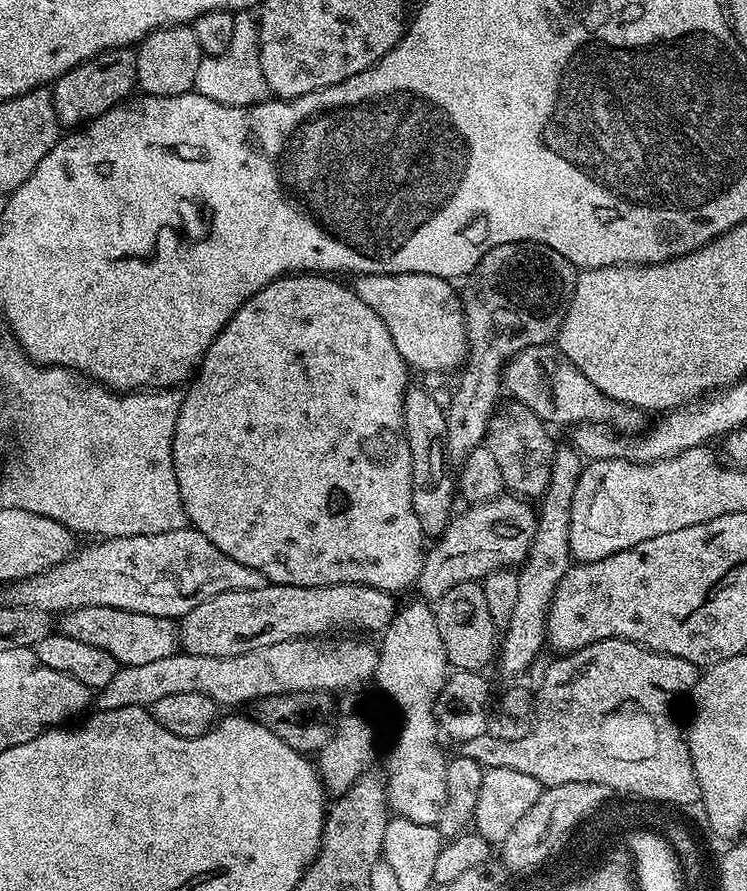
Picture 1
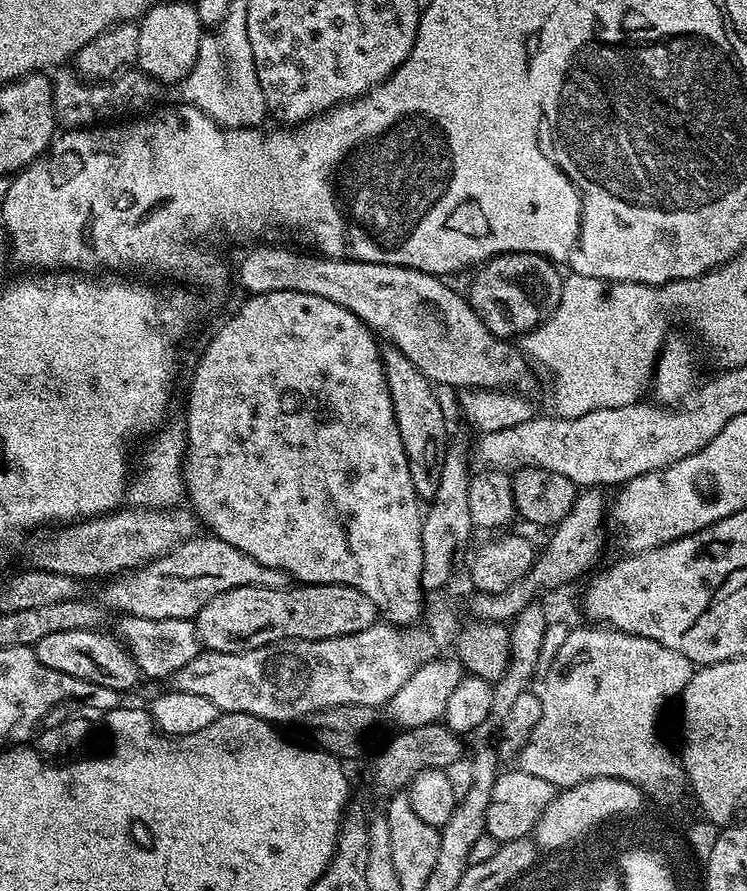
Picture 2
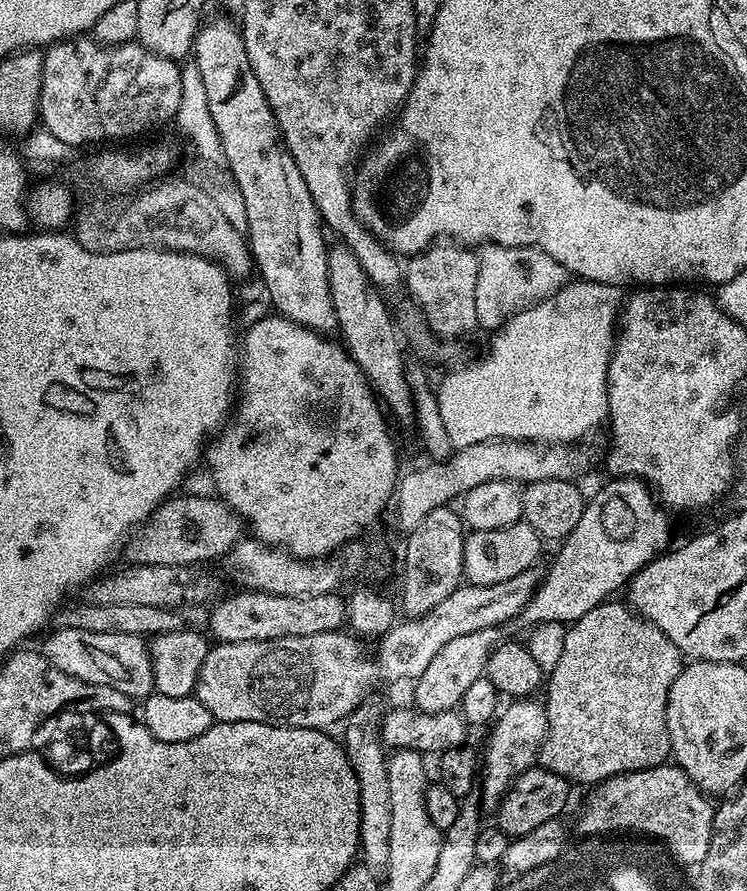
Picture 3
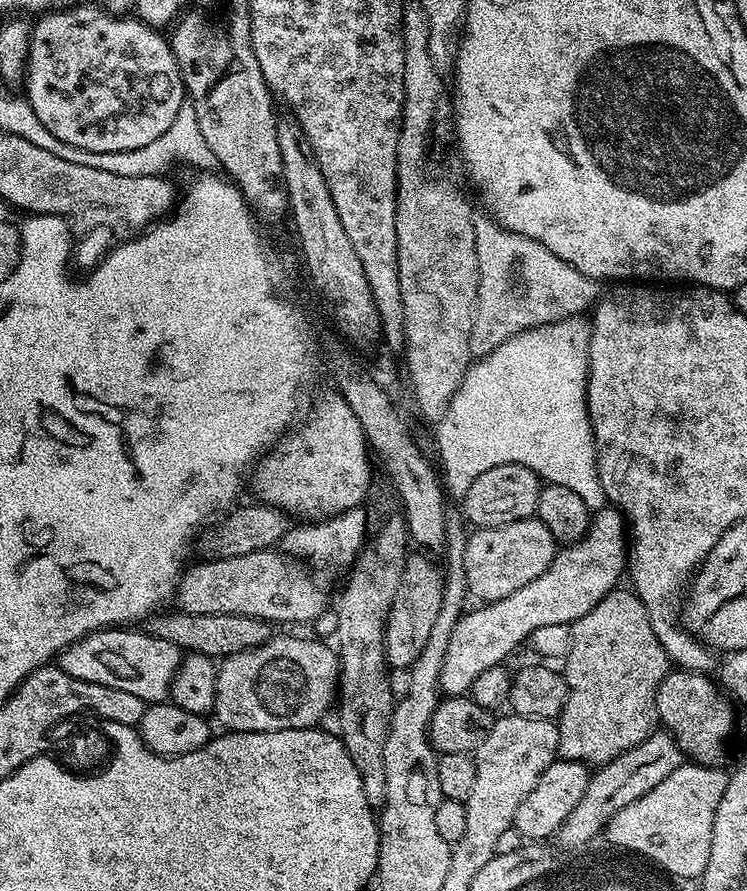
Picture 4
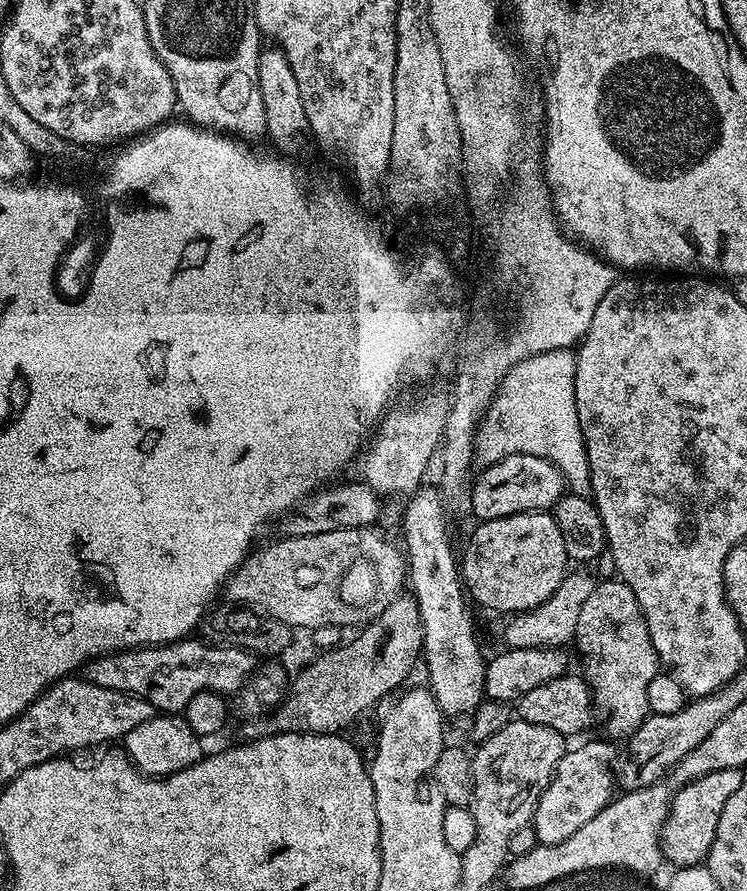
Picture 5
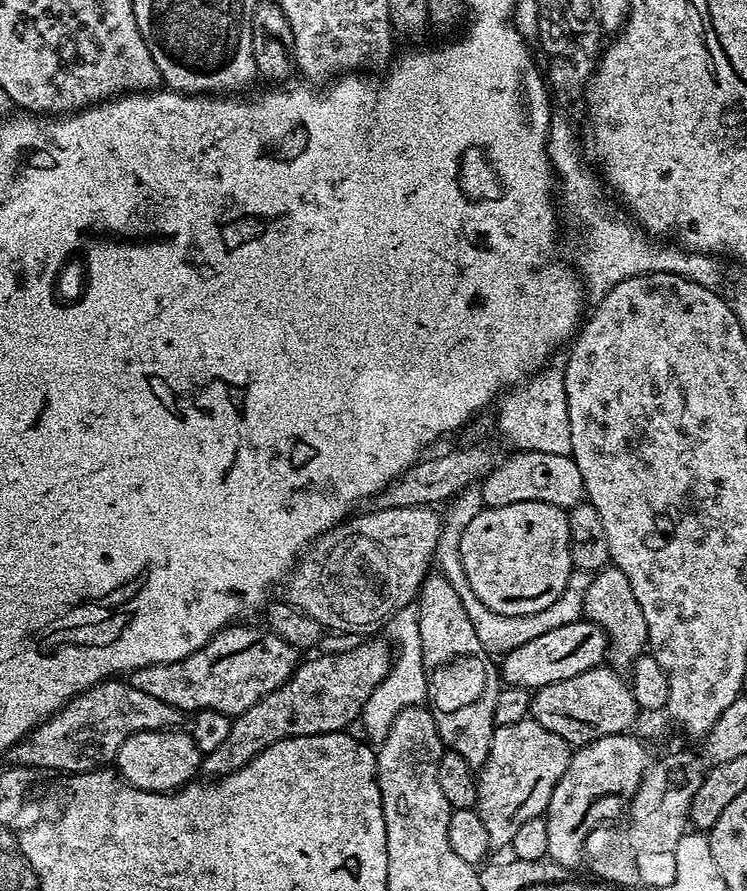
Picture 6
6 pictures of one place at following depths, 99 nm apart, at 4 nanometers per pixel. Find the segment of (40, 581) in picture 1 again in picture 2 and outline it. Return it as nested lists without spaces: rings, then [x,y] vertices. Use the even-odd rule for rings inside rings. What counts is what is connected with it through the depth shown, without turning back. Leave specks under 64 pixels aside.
[[[197,534],[165,556],[117,575],[105,584],[108,585],[104,588],[102,600],[113,613],[138,618],[190,620],[197,616],[202,606],[206,606],[206,602],[210,602],[210,598],[218,598],[218,594],[226,594],[226,590],[242,586],[282,590],[289,587],[290,578],[282,570],[254,562],[250,554],[242,554],[242,550],[230,546],[230,542],[222,542],[211,534]]]

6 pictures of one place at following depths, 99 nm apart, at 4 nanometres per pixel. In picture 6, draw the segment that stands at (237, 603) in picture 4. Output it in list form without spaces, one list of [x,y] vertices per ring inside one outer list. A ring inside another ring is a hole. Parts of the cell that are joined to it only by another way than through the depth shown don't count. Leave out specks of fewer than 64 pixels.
[[[377,507],[375,511],[368,512],[365,516],[353,515],[329,532],[321,534],[296,561],[296,566],[290,573],[287,599],[292,607],[318,621],[321,629],[348,633],[359,638],[379,633],[392,616],[419,597],[420,585],[433,567],[442,523],[441,513],[435,507]]]

